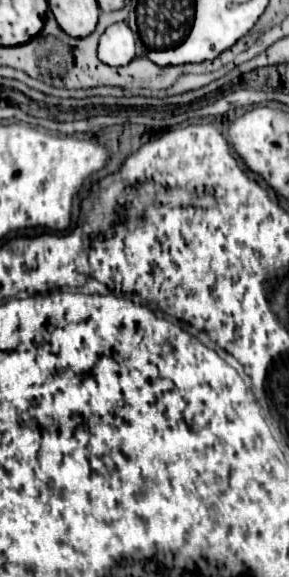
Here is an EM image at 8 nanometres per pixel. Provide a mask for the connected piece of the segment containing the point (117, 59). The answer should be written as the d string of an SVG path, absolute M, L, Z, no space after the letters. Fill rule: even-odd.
M118 22L106 28L100 36L98 58L108 66L126 66L136 56L136 36L126 22Z

